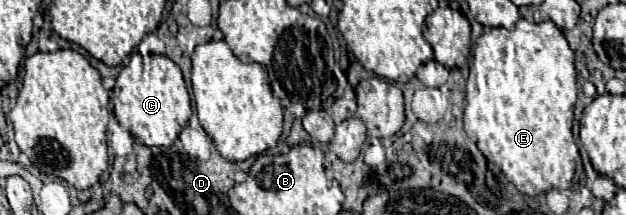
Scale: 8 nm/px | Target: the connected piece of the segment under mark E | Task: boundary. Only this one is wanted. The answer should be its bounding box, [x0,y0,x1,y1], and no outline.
[465,18,579,196]

